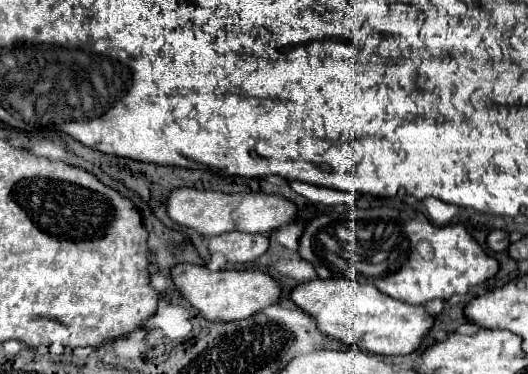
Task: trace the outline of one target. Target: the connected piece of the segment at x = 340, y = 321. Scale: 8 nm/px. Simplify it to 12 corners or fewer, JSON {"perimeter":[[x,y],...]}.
{"perimeter":[[354,279],[290,293],[318,329],[374,355],[420,349],[434,315]]}

